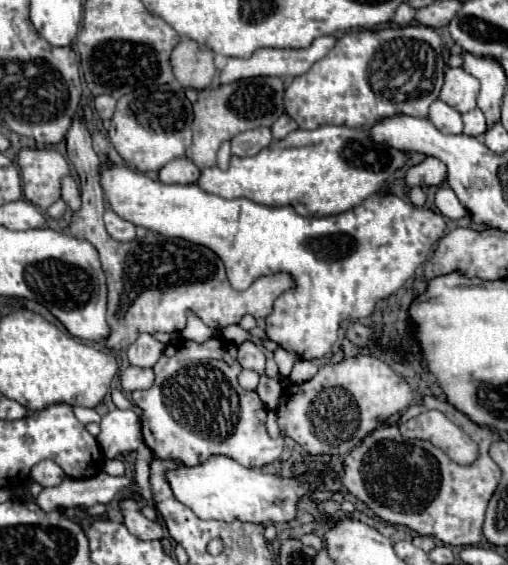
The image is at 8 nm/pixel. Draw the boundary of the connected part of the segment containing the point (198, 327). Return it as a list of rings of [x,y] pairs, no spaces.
[[[187,311],[187,325],[181,331],[183,339],[191,339],[191,341],[197,341],[197,343],[203,343],[203,341],[217,337],[218,334],[218,331],[207,327],[193,311]]]

